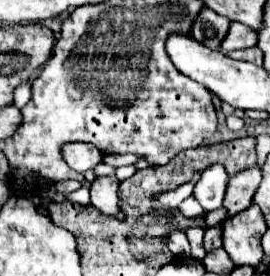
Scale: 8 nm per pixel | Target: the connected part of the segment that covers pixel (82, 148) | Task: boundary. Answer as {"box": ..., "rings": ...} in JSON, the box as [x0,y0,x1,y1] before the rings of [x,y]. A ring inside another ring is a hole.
{"box":[63,143,103,173],"rings":[[[67,143],[63,147],[63,159],[73,171],[85,173],[103,161],[103,153],[91,143]]]}

